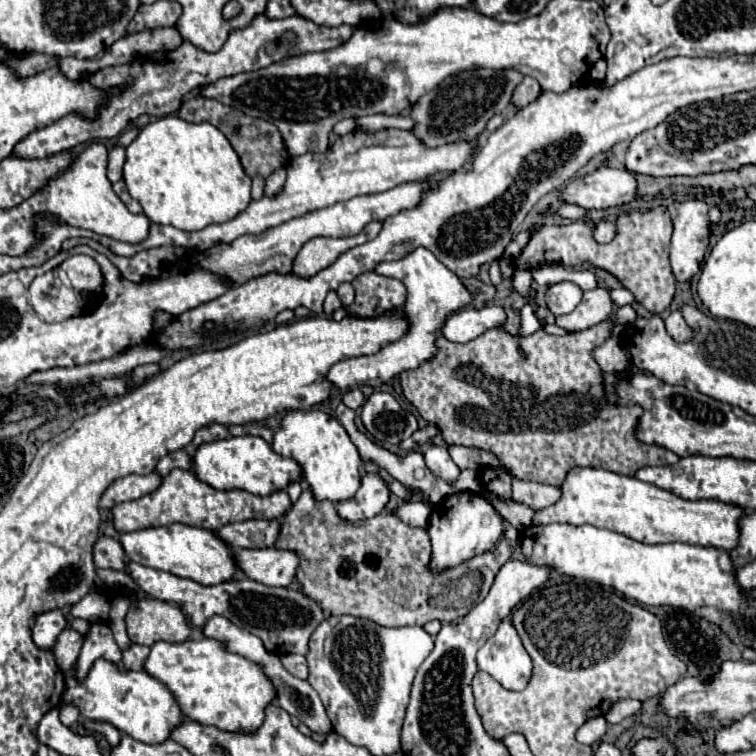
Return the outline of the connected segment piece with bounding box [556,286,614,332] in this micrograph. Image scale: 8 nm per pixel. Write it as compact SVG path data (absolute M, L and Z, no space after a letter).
M600 286L596 290L584 292L582 302L572 312L556 316L556 324L570 332L586 330L586 328L592 328L592 326L604 322L612 314L612 308L614 308L614 304L610 300L608 290L604 286Z

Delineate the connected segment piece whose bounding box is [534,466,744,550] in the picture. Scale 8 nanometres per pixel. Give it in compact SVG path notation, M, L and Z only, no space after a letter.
M574 466L570 472L566 472L566 480L562 482L560 490L562 496L556 504L538 510L538 516L534 516L534 526L546 526L552 522L566 522L574 526L592 524L626 534L628 538L644 544L684 542L722 550L730 550L738 544L738 522L744 516L744 510L734 504L716 500L690 502L672 492L640 482L634 476L580 466Z

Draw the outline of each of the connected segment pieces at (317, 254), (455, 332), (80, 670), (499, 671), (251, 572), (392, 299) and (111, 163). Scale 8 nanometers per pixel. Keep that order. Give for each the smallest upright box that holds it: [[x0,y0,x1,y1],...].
[[294,222,382,278],[442,306,506,342],[76,622,122,678],[476,618,532,690],[234,548,298,586],[346,272,406,318],[108,146,126,182]]

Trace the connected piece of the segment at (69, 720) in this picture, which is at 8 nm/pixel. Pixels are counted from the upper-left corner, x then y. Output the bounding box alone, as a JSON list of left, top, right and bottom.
[60,704,80,726]

